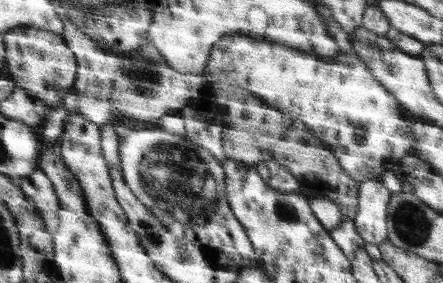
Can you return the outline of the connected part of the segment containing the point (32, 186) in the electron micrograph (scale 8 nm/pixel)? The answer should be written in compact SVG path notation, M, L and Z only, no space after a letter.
M36 169L30 176L21 177L21 179L22 192L41 216L46 231L55 237L59 222L59 197L55 193L51 179L44 174L42 169Z

